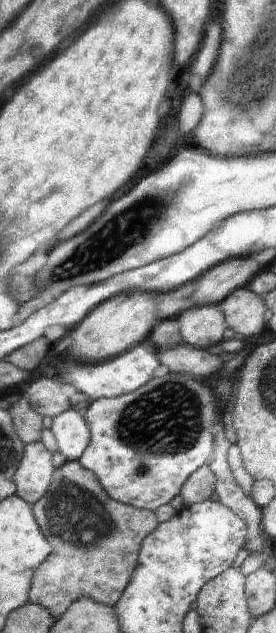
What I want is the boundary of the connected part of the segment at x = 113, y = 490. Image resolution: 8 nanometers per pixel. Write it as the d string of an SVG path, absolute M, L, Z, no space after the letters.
M165 370L146 385L127 395L100 398L89 405L84 421L90 432L90 441L78 462L98 477L102 487L113 499L154 512L160 506L169 504L187 477L205 465L205 461L211 457L215 405L211 391L203 383L174 372Z

